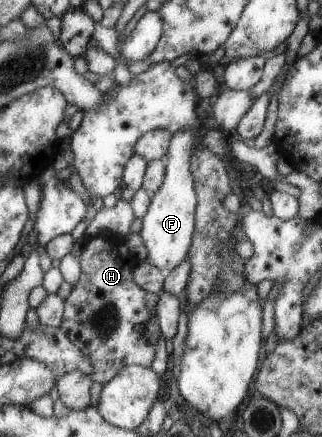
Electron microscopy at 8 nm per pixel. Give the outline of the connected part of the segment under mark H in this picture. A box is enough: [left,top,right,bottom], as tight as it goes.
[60,236,162,386]

